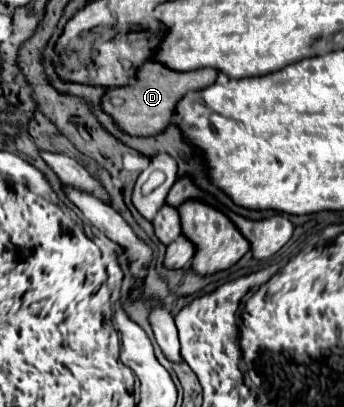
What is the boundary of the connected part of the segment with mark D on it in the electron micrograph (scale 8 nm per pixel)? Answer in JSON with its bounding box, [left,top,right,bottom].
[102,62,218,136]

